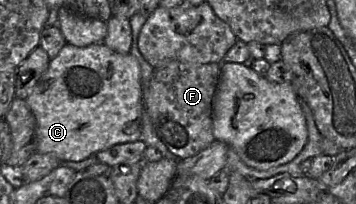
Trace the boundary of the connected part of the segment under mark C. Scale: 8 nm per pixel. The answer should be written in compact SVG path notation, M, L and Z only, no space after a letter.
M66 43L59 54L51 59L47 71L34 87L32 93L25 100L36 119L36 152L52 155L61 162L79 162L92 155L107 150L117 144L125 144L140 140L142 134L142 116L144 110L143 90L141 86L141 68L138 60L131 53L120 54L113 51L104 43L96 43L87 47L76 47Z

